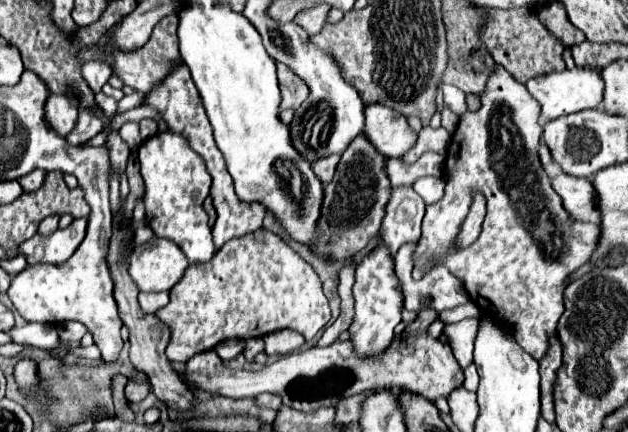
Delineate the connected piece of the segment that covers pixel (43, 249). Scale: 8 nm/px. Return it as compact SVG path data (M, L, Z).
M75 218L67 228L59 228L49 236L35 234L33 238L25 240L25 244L19 244L17 256L25 256L29 266L37 262L61 264L69 260L71 254L77 250L77 246L83 242L85 228L87 218Z

